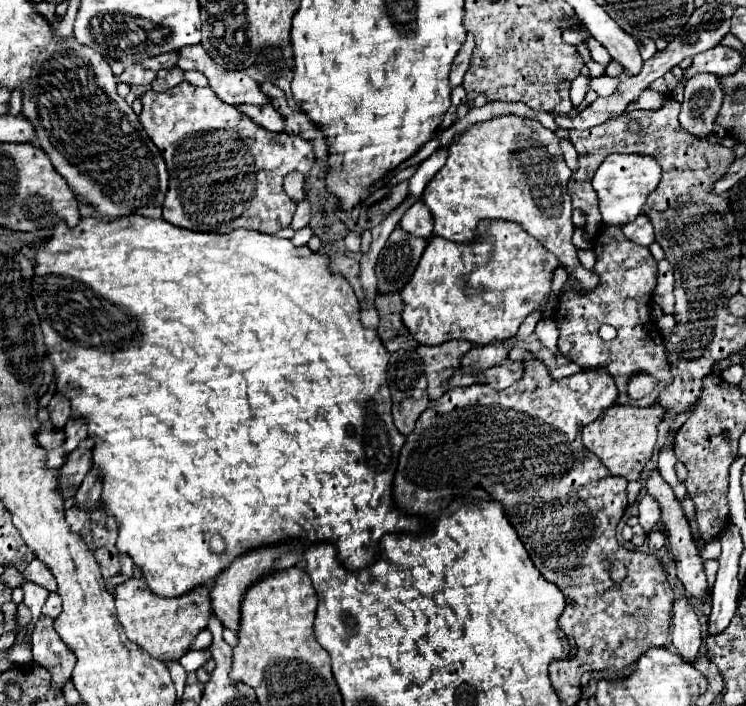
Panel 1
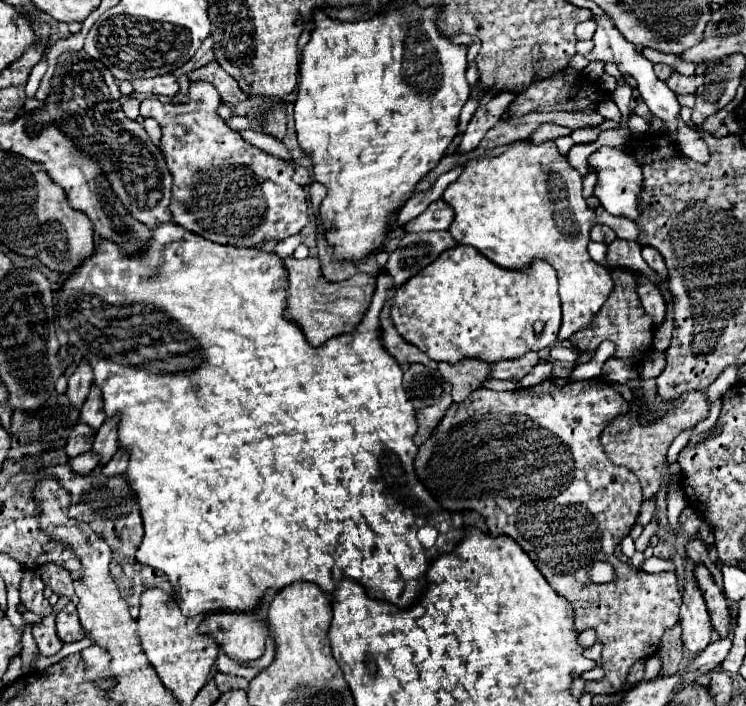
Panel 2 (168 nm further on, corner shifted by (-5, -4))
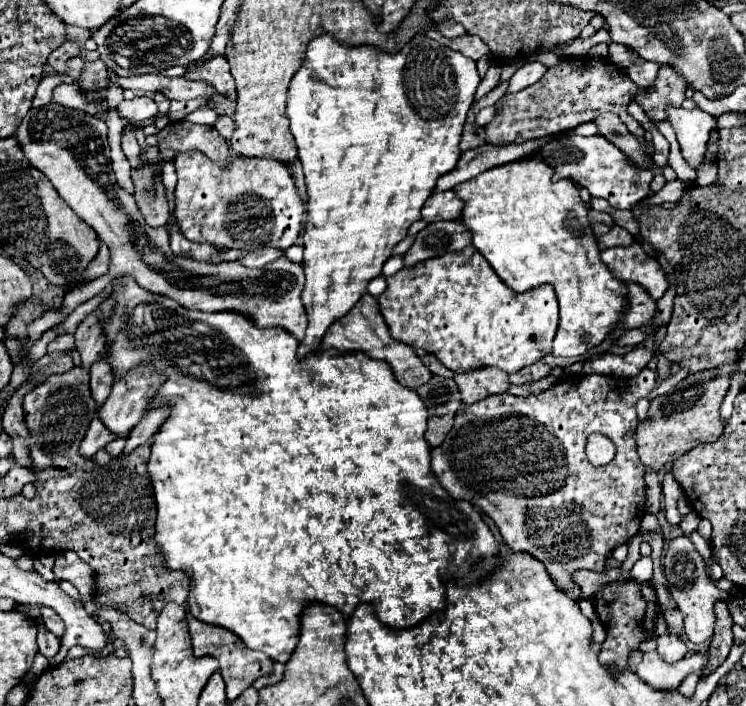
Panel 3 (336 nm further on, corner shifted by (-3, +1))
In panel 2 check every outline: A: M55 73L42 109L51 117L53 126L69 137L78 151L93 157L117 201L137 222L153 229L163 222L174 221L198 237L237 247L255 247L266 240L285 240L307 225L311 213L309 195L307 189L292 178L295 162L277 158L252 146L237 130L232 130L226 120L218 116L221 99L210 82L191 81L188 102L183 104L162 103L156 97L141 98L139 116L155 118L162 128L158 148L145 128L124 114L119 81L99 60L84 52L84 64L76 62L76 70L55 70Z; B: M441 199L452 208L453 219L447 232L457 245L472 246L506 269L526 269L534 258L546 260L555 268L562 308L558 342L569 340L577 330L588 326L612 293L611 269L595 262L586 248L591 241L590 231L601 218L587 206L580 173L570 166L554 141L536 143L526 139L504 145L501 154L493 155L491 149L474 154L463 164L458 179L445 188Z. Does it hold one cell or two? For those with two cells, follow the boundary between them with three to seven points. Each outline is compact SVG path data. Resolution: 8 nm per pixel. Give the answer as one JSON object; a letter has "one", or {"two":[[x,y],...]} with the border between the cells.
{"A":{"two":[[159,148],[172,179],[168,210],[173,220]]},"B":"one"}

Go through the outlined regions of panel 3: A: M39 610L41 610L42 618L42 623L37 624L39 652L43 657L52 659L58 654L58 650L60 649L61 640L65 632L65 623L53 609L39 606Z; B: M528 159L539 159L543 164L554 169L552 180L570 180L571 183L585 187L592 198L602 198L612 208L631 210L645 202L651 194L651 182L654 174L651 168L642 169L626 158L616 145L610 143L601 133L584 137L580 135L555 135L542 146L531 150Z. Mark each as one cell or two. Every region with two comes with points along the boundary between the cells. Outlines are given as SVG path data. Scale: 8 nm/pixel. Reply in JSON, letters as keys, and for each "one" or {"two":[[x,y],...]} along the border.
{"A":{"two":[[43,623],[46,628],[61,639]]},"B":"one"}

